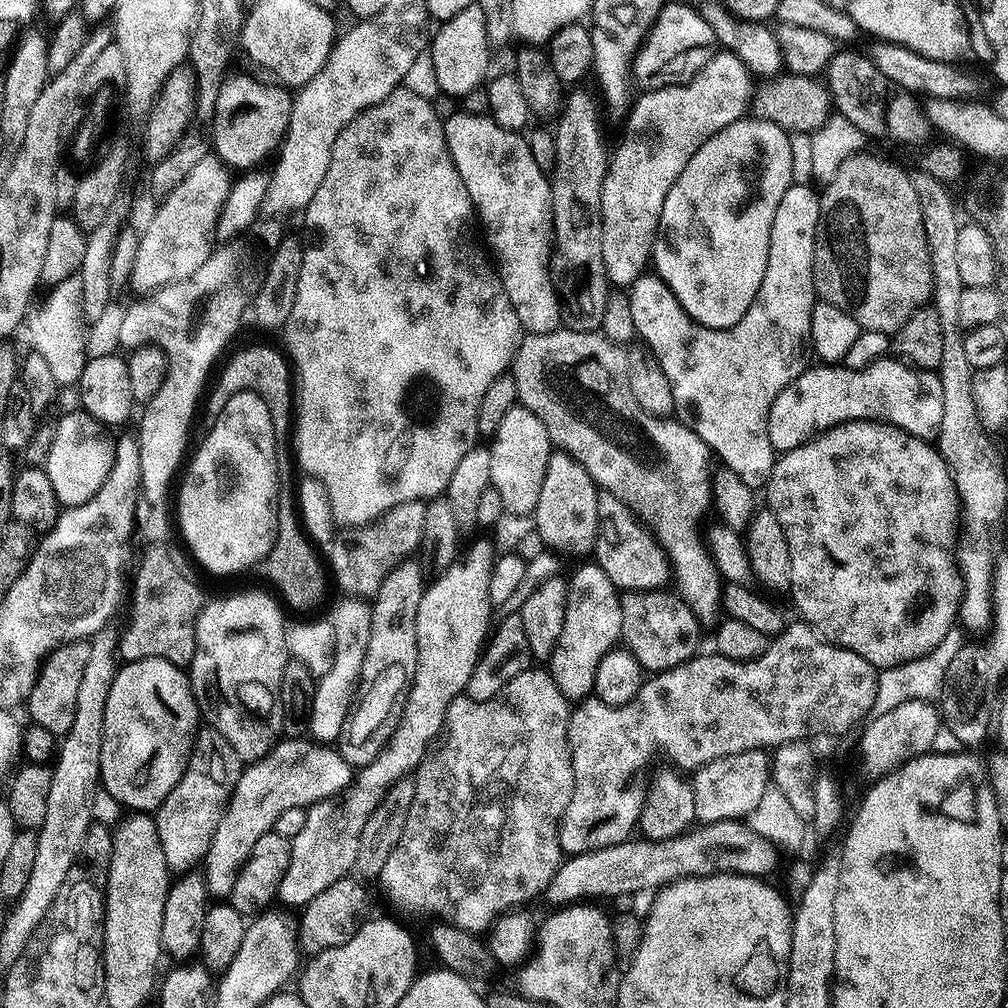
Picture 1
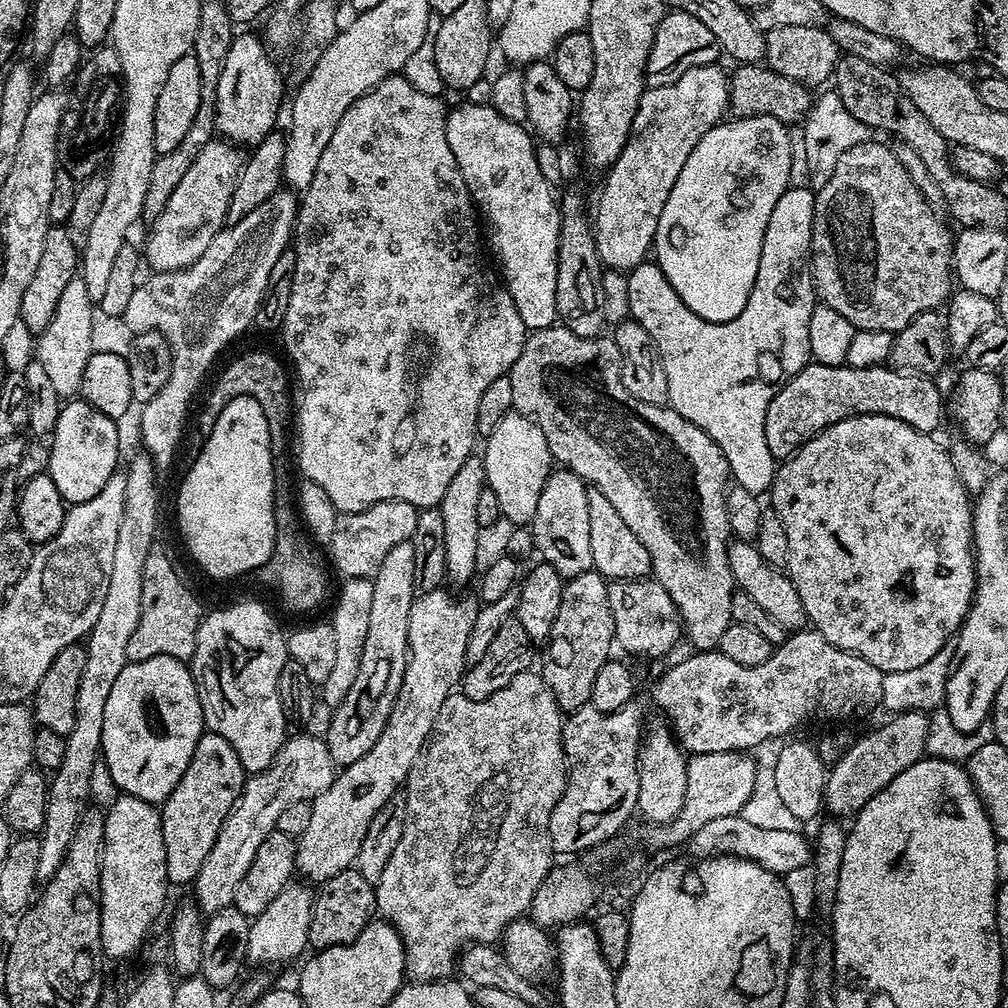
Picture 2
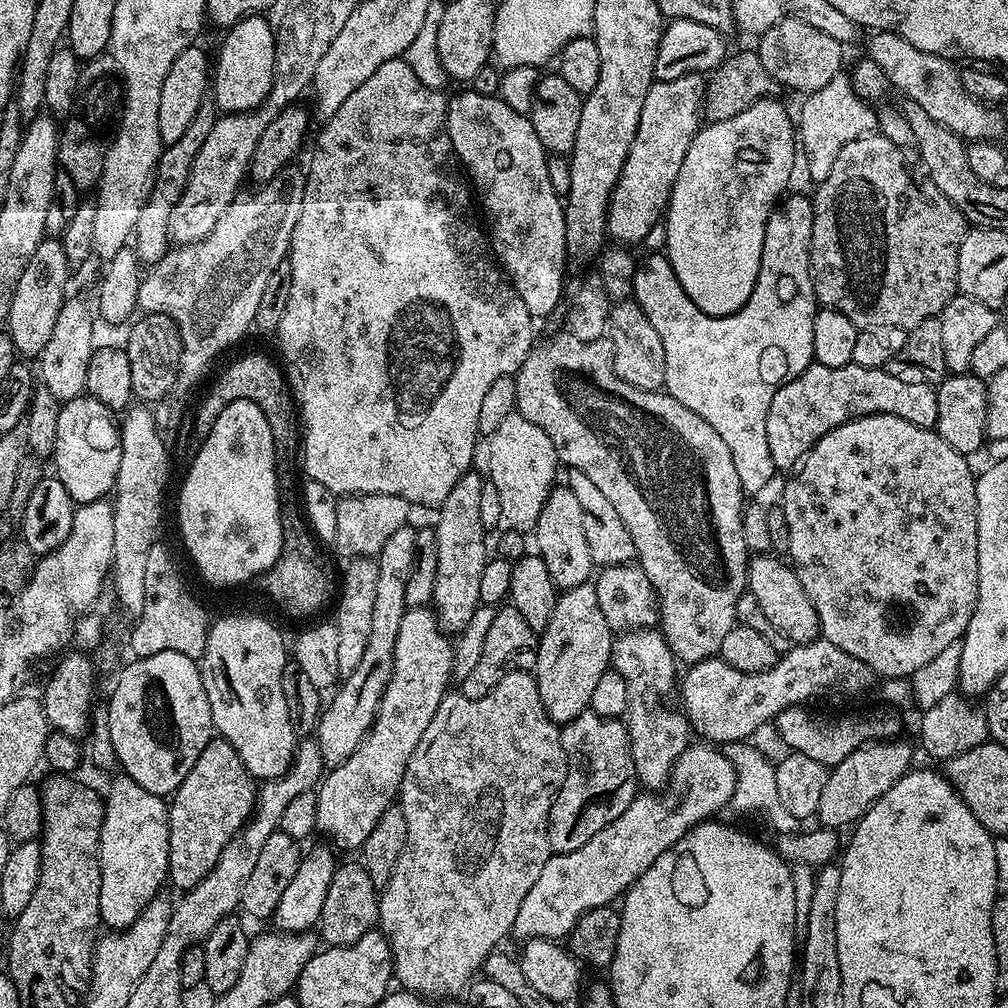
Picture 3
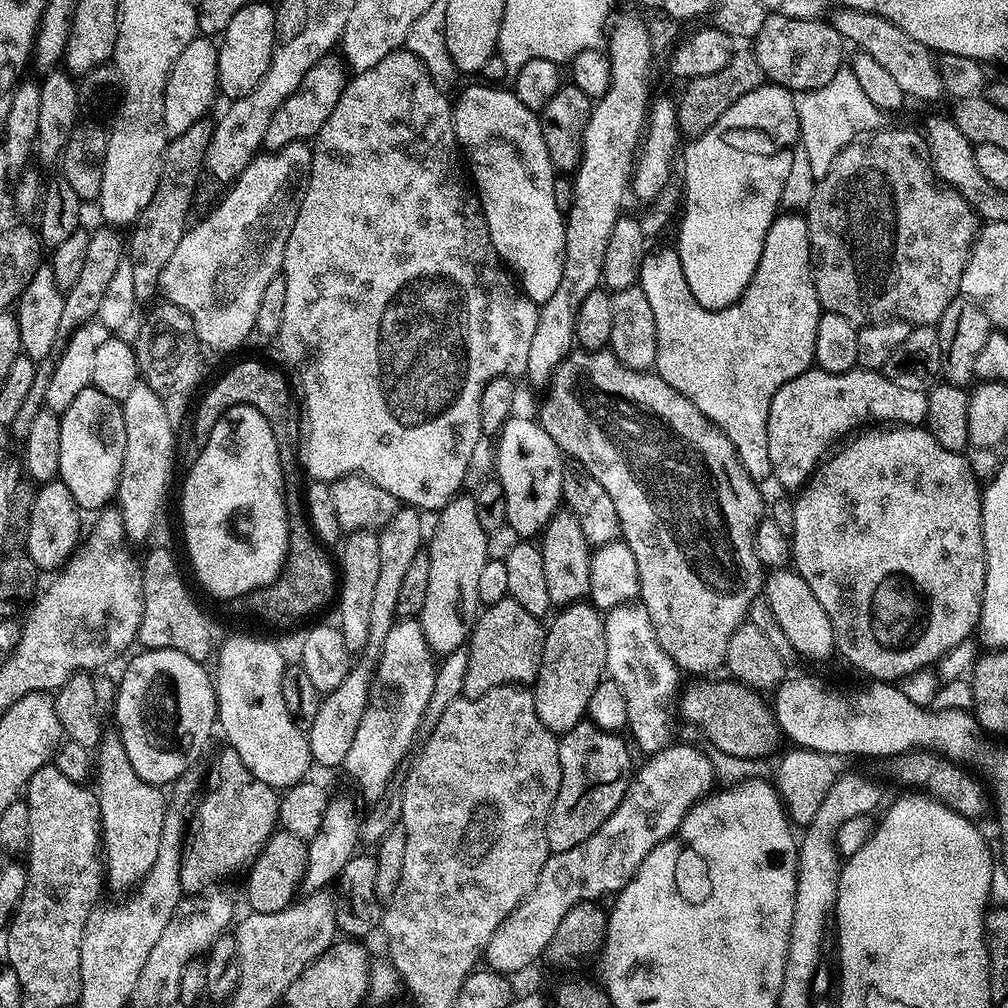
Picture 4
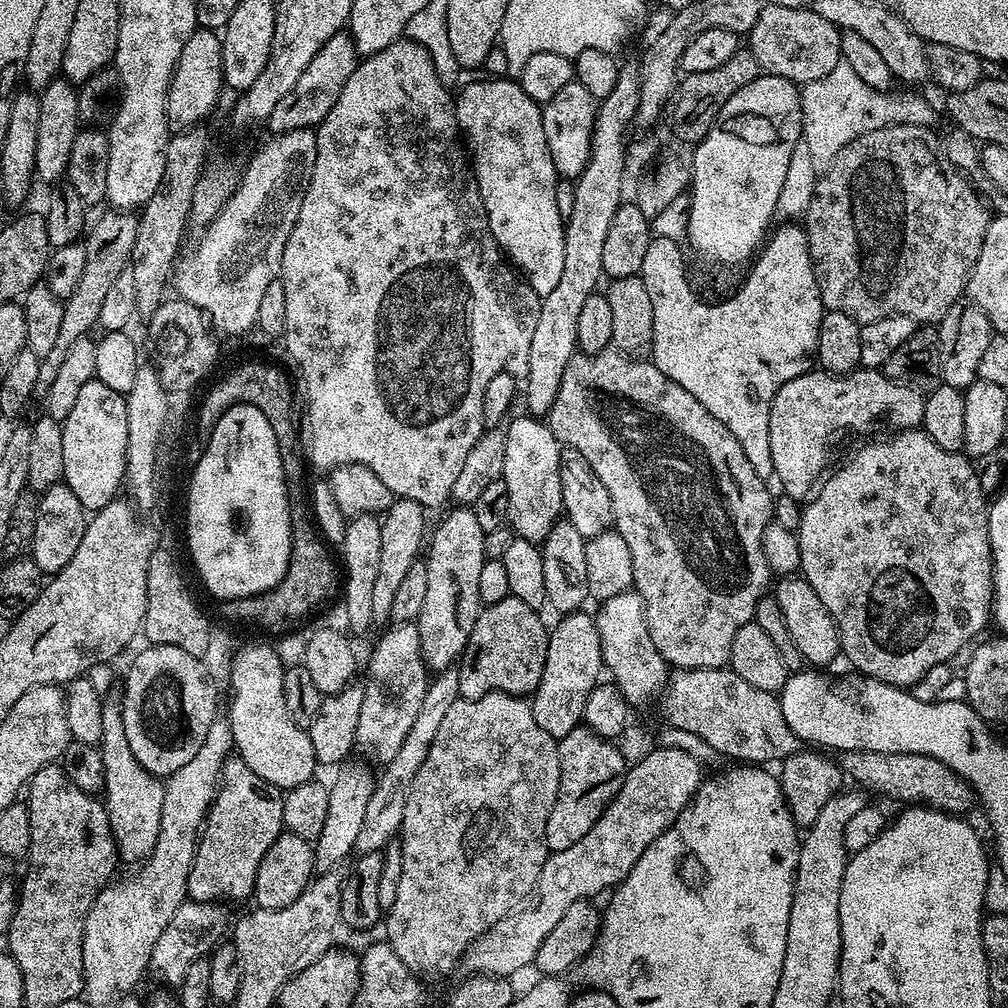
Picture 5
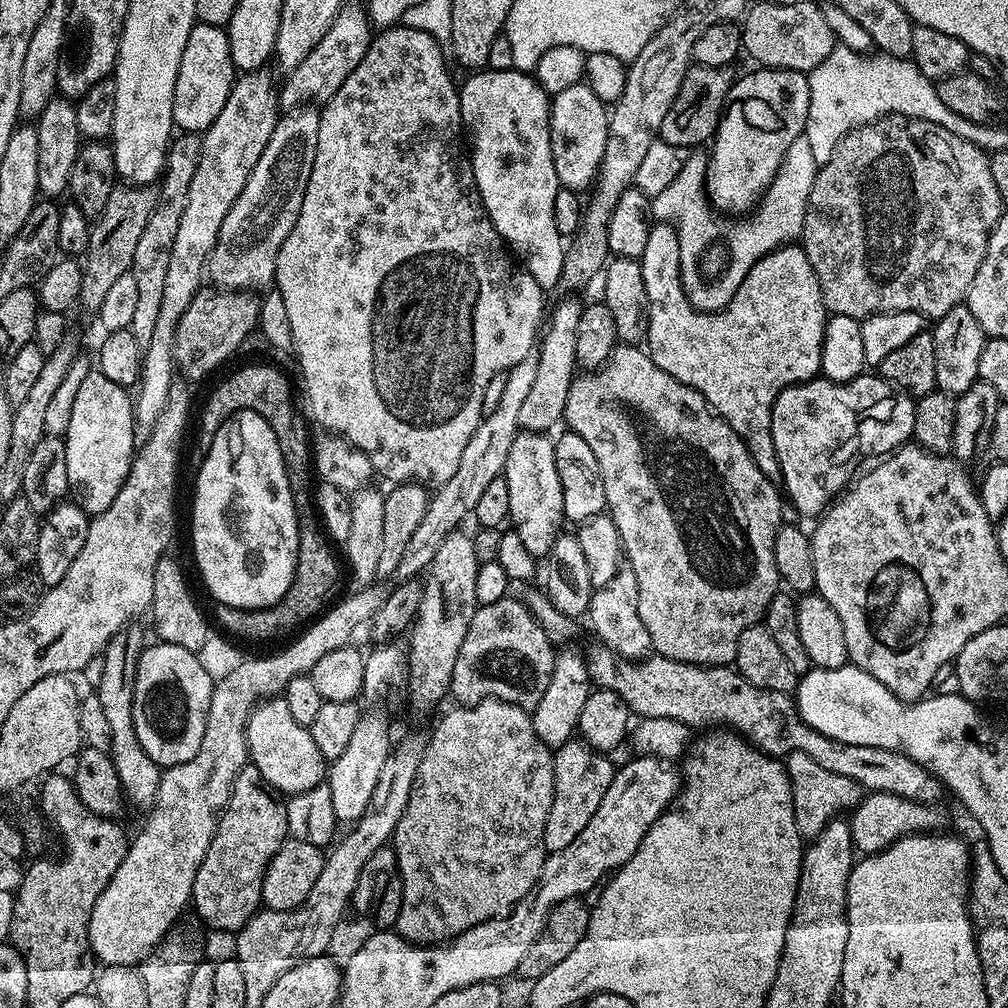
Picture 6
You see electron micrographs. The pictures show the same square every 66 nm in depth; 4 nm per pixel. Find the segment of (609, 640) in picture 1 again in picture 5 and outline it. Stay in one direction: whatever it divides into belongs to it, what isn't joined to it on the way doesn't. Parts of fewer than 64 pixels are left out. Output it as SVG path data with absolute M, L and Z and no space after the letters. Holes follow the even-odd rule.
M577 610L561 615L560 620L548 634L546 646L546 666L542 670L542 682L538 682L535 692L531 693L532 713L538 726L546 734L557 738L570 734L570 730L581 727L586 698L590 690L601 683L604 655L600 645L600 635L595 619L587 616L587 611Z

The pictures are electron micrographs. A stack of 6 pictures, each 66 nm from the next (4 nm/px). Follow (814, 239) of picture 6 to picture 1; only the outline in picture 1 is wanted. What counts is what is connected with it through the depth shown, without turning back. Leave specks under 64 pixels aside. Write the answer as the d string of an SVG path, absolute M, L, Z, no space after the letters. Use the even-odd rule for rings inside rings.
M871 151L859 152L857 156L846 158L842 166L838 166L838 174L829 184L823 185L820 192L820 217L818 218L818 230L814 242L814 266L812 267L812 281L816 287L816 294L820 300L830 302L830 306L838 306L838 310L846 310L854 322L860 324L863 331L878 330L894 334L919 308L925 307L932 299L932 266L930 250L926 240L926 230L922 224L922 210L918 206L918 194L914 194L914 186L910 182L908 172L900 169L892 160L883 160L880 156L871 156Z

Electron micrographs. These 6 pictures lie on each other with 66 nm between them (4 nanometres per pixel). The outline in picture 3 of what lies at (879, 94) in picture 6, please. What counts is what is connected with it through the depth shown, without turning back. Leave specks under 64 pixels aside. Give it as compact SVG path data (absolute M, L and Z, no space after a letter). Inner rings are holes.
M844 74L830 78L822 90L807 93L803 100L800 120L798 116L798 144L806 150L812 183L819 186L830 175L830 166L834 166L834 158L838 158L846 142L854 142L854 138L870 136L877 131L877 109L856 93L851 79Z

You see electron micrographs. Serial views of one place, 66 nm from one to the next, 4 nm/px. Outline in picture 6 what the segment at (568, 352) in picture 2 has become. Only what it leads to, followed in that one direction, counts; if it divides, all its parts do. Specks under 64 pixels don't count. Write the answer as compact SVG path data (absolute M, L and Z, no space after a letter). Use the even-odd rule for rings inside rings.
M621 343L612 349L612 353L598 370L588 370L580 375L573 379L569 388L562 420L570 431L578 434L578 438L586 442L586 446L590 446L590 451L594 454L594 462L598 462L598 470L604 487L606 512L612 517L614 526L618 526L620 546L626 553L627 567L632 569L634 582L637 583L638 618L642 626L646 628L646 634L650 636L651 651L657 656L665 656L683 664L731 665L736 658L738 638L742 630L763 621L764 611L770 606L770 602L775 598L782 584L778 566L774 566L774 538L776 529L781 525L780 505L782 503L782 496L777 485L767 480L762 470L758 470L754 458L744 445L744 439L736 433L732 425L726 423L709 408L702 394L678 382L678 378L666 374L666 370L662 370L648 357L643 347Z

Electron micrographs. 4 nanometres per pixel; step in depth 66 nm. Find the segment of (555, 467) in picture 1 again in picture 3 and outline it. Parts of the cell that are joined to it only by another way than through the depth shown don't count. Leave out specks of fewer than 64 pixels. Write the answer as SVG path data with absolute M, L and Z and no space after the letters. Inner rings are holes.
M566 486L553 487L551 494L546 498L546 506L542 506L542 514L538 514L535 536L535 551L542 558L542 562L546 562L546 570L550 570L550 576L557 589L567 590L574 586L582 586L593 579L594 565L590 558L590 545L586 543L582 505L578 502L574 490Z

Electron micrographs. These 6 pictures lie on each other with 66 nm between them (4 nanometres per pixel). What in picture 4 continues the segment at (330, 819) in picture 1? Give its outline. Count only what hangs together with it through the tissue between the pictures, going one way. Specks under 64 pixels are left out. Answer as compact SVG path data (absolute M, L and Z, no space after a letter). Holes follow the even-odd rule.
M397 619L390 634L386 634L386 642L376 668L376 681L372 684L372 693L368 699L366 714L362 714L362 722L358 722L358 734L354 734L354 742L350 745L350 750L342 765L342 772L345 772L360 787L361 794L369 802L381 799L389 791L390 785L388 783L391 782L396 767L400 763L403 765L409 759L410 753L413 751L412 743L415 742L416 735L419 734L420 728L422 729L424 724L426 706L430 706L430 696L434 694L437 667L437 657L426 640L426 634L419 619Z

